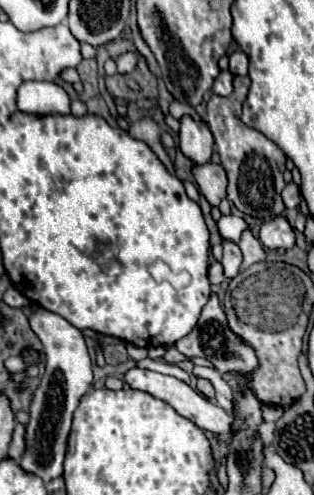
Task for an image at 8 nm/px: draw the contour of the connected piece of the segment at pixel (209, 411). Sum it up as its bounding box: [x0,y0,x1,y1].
[125,368,231,440]

